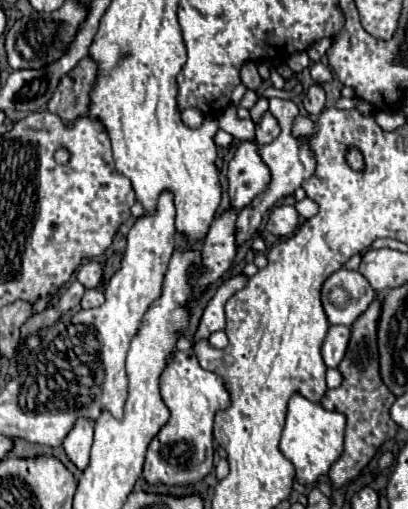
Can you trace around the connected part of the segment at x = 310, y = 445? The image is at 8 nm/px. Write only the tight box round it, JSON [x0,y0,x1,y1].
[280,394,346,486]

